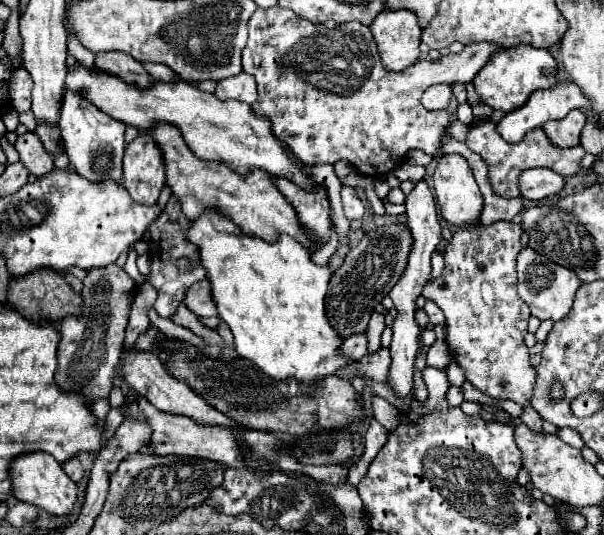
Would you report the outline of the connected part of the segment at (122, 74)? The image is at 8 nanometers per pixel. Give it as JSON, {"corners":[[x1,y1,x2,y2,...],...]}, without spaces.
{"corners":[[110,51,108,55,96,55,94,65,106,71,108,75,114,75,138,89,146,89,154,83,150,73,146,73,146,69,142,67,142,63,138,63,136,59,130,59,130,55,120,51]]}

